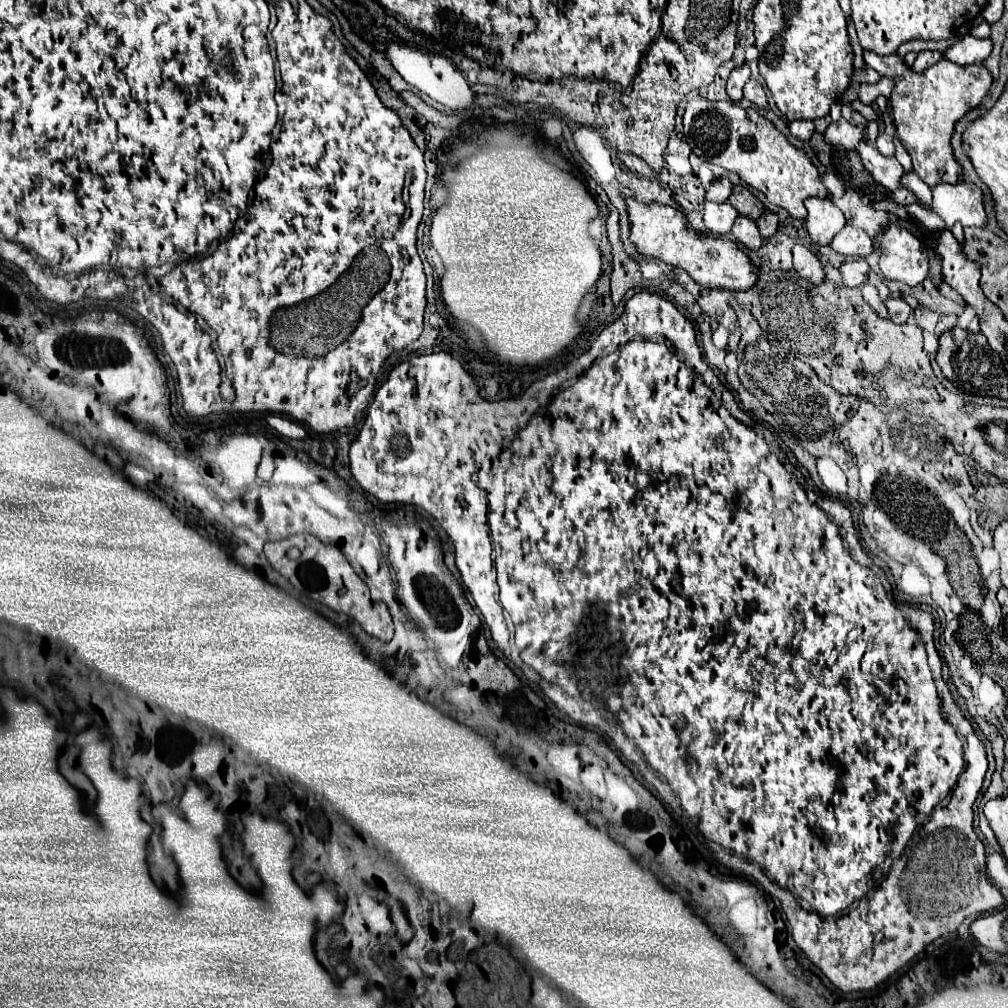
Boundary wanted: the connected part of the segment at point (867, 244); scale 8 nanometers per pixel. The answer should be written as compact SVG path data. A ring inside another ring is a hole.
M845 224L843 230L833 238L831 248L839 254L849 256L867 256L873 250L873 240L865 234L865 230L855 228L851 224Z

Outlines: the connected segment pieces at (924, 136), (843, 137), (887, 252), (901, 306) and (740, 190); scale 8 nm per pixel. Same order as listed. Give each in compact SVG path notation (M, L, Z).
M863 52L863 60L882 77L892 78L895 82L891 92L895 124L899 138L913 160L913 170L919 174L919 178L931 188L941 182L959 182L963 176L963 168L953 156L951 134L955 130L955 124L967 112L981 106L983 98L987 96L993 82L989 70L983 64L957 66L955 62L939 60L923 72L913 72L897 52L889 56Z
M841 118L841 120L837 120L837 122L833 122L827 130L825 130L825 140L829 142L829 144L833 144L833 146L843 146L843 148L849 148L849 150L853 150L853 148L857 148L859 146L859 142L863 140L863 134L867 132L867 128L863 128L863 126L857 126L857 124L851 124L851 122L847 122L845 118Z
M891 224L883 236L879 266L887 280L899 280L907 286L921 284L929 274L929 258L923 254L921 242L897 224Z
M887 298L885 304L887 304L887 308L889 308L889 318L891 318L895 324L905 324L905 322L909 322L913 310L911 310L911 306L909 306L903 298Z
M739 184L739 186L733 186L733 194L729 196L729 202L737 208L739 214L743 216L749 216L753 220L757 220L757 216L763 214L763 204L749 192L747 186Z

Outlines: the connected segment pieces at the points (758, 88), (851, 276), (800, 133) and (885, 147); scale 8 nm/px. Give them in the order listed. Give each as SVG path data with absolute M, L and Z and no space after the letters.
M751 78L747 84L745 84L745 100L749 100L751 104L755 104L755 106L759 106L759 108L767 108L767 96L765 96L765 90L763 90L763 86L755 80L755 78Z
M849 260L845 262L841 268L843 274L843 282L847 286L861 286L867 282L867 274L869 274L869 264L865 260Z
M795 120L789 124L789 130L795 138L807 142L811 138L811 134L815 132L815 126L813 126L813 120Z
M879 132L877 136L877 148L883 156L893 156L895 154L895 146L893 146L893 138L889 132Z

